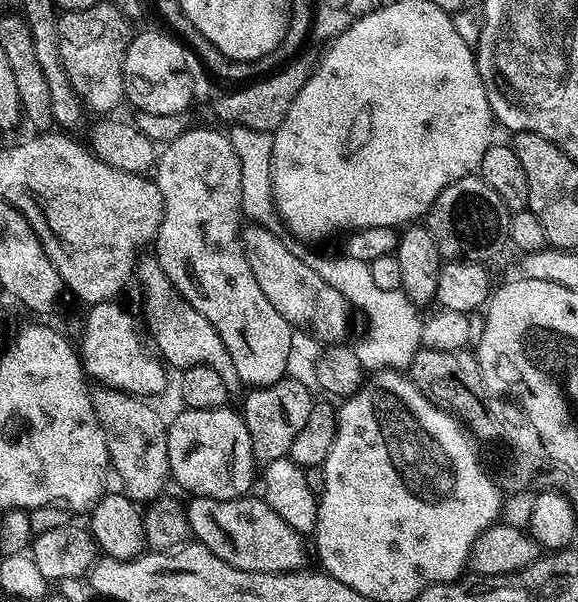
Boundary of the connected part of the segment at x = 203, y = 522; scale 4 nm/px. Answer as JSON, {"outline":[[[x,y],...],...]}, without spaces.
{"outline":[[[248,495],[224,501],[192,496],[186,506],[192,538],[213,551],[217,559],[229,563],[229,567],[254,573],[294,573],[306,566],[303,565],[307,561],[304,534],[289,527],[262,496]]]}

